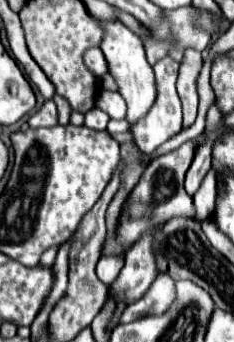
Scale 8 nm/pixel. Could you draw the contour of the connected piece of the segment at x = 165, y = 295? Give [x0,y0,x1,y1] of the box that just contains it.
[121,275,175,323]

